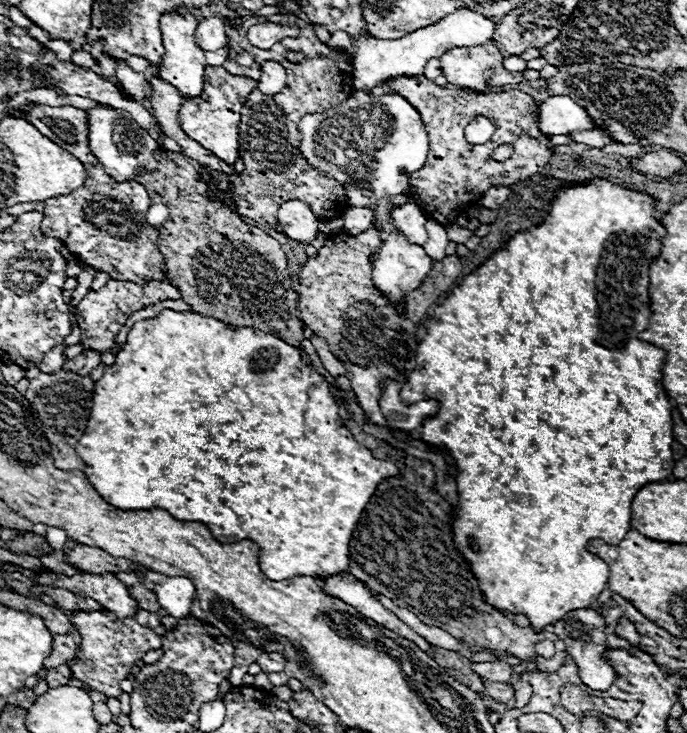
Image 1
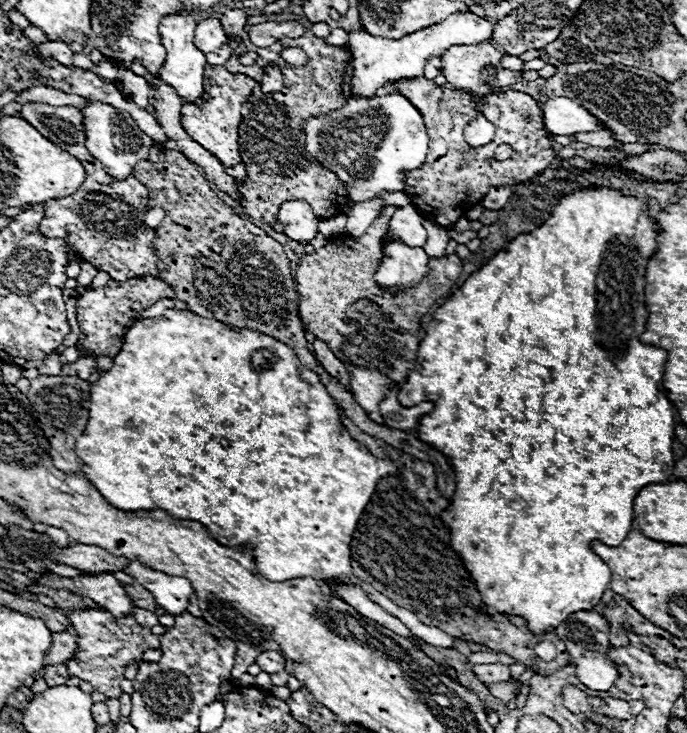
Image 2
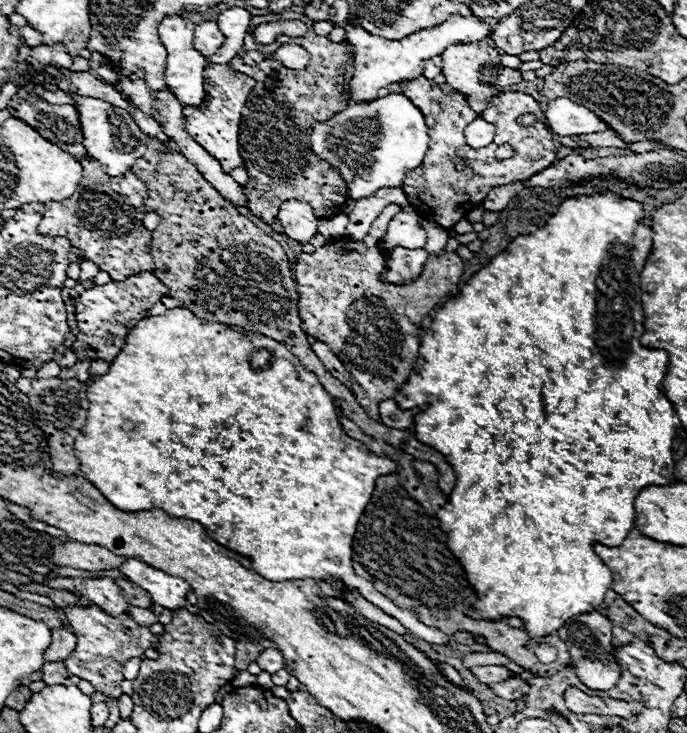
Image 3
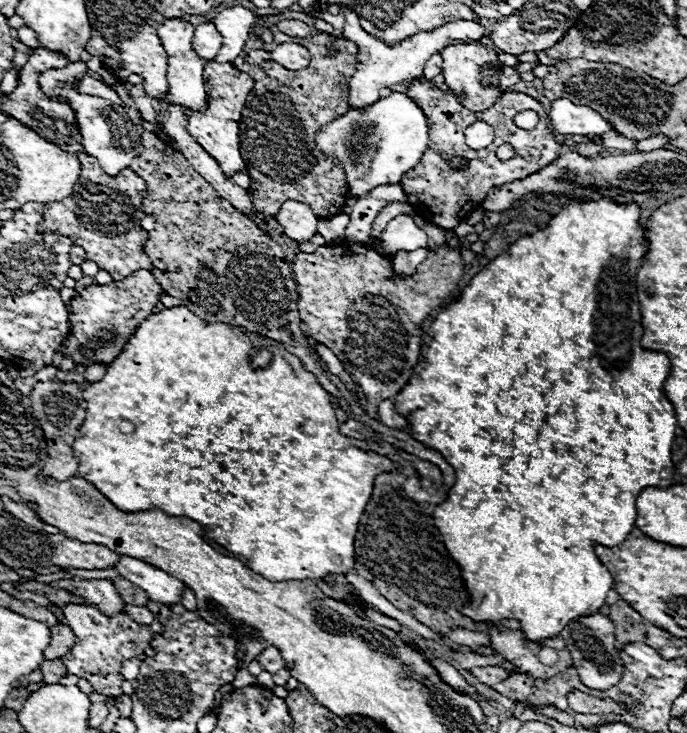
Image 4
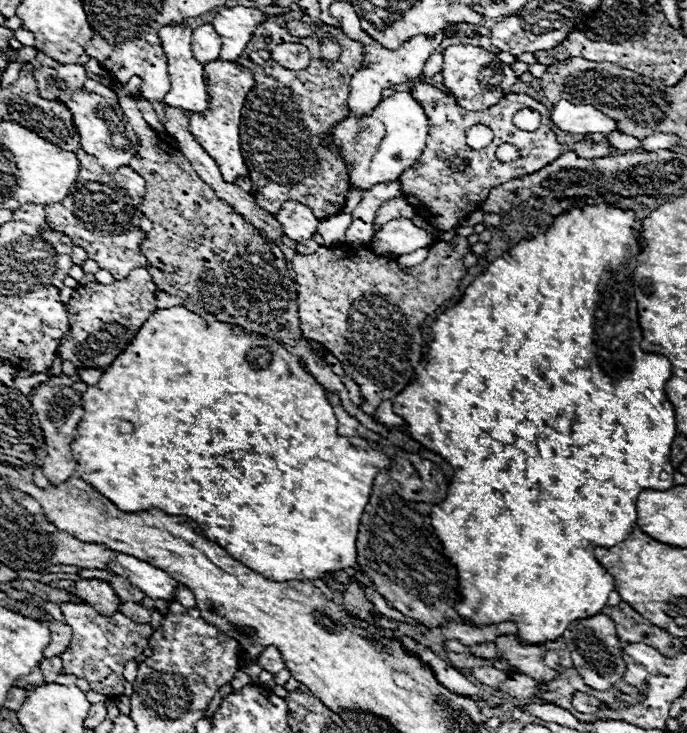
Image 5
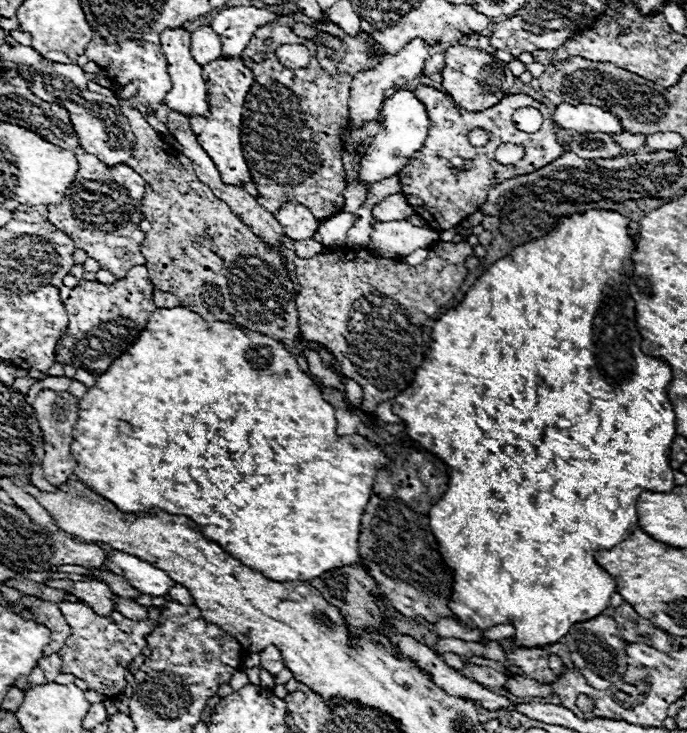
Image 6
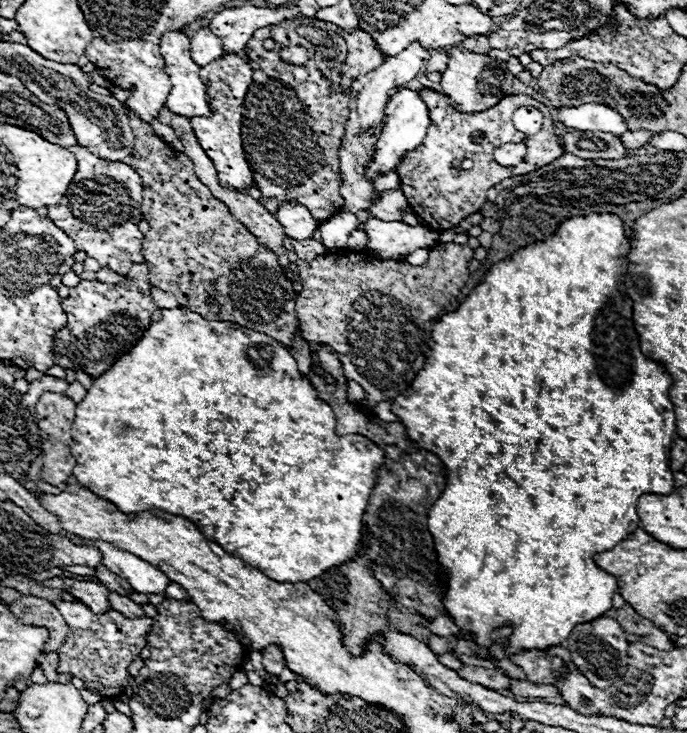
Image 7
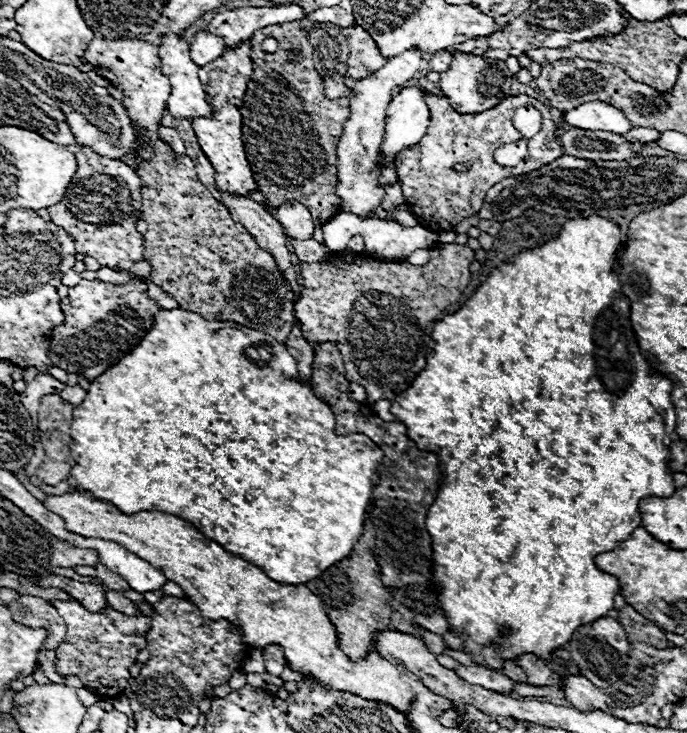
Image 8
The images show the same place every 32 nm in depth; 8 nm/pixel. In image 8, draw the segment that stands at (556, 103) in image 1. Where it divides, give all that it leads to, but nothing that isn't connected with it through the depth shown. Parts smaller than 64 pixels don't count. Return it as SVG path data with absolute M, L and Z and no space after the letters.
M586 102L572 112L564 112L564 118L570 126L582 130L608 130L614 134L626 134L632 130L624 112L608 102Z

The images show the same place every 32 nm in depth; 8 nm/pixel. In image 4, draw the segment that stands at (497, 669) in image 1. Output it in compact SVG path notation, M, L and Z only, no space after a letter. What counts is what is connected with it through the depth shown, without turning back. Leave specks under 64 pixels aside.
M484 666L484 668L472 668L470 670L474 678L478 678L478 682L486 684L486 686L494 686L498 682L504 682L508 678L508 672L498 668L498 666Z

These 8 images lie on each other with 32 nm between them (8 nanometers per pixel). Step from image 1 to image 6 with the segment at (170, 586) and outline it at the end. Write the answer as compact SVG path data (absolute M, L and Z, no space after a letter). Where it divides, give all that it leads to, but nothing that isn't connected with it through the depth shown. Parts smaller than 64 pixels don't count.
M100 542L98 546L104 552L108 552L108 558L106 558L108 570L118 576L124 576L132 584L132 588L148 596L168 596L168 588L174 584L174 580L170 580L168 574L164 574L162 570L154 568L152 564L136 556L124 554L120 550L112 550L104 542Z

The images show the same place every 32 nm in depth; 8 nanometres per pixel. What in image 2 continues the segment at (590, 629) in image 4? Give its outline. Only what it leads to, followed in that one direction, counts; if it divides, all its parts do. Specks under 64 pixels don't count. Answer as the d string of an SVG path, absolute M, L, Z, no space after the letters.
M582 610L578 614L570 614L566 622L562 622L556 630L554 630L562 642L566 642L566 648L572 656L572 664L576 666L576 676L580 678L582 684L586 684L590 690L610 690L612 684L620 678L618 674L618 666L608 658L608 650L612 648L610 646L610 624L608 620L590 610Z

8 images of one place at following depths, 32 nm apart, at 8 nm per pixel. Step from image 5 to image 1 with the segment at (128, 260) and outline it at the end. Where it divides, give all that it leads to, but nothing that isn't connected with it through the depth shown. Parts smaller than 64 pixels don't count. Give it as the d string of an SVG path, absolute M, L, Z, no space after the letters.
M100 164L96 166L86 166L88 170L88 178L92 178L92 182L104 182L104 186L112 188L110 194L104 192L96 192L96 194L88 194L86 188L82 186L80 190L64 196L64 198L52 198L44 202L44 220L42 220L42 234L50 236L50 238L60 238L66 248L76 254L76 258L84 264L90 264L92 268L96 268L98 272L106 272L112 280L132 280L132 282L146 282L148 278L152 280L164 280L164 272L162 272L162 256L158 252L158 228L152 228L144 222L144 214L150 206L150 198L148 192L142 184L138 182L116 182L112 178L108 178L108 174L104 172L104 168Z

